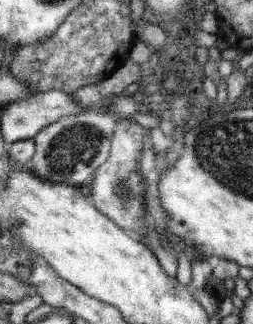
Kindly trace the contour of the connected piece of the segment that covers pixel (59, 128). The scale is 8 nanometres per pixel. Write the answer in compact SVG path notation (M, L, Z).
M97 109L82 111L78 115L60 117L58 121L42 127L37 131L35 154L29 168L48 181L54 183L72 183L85 186L91 179L94 170L106 161L110 151L110 136L114 132L114 124L122 117L100 113Z

